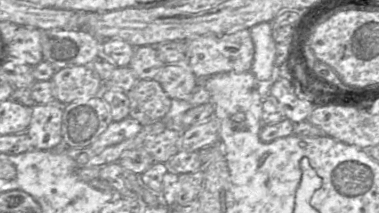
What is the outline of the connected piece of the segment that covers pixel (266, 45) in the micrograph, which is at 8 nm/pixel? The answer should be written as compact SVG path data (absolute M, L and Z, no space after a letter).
M263 22L250 29L254 43L251 72L261 84L270 84L276 77L276 42L271 33L271 23Z

